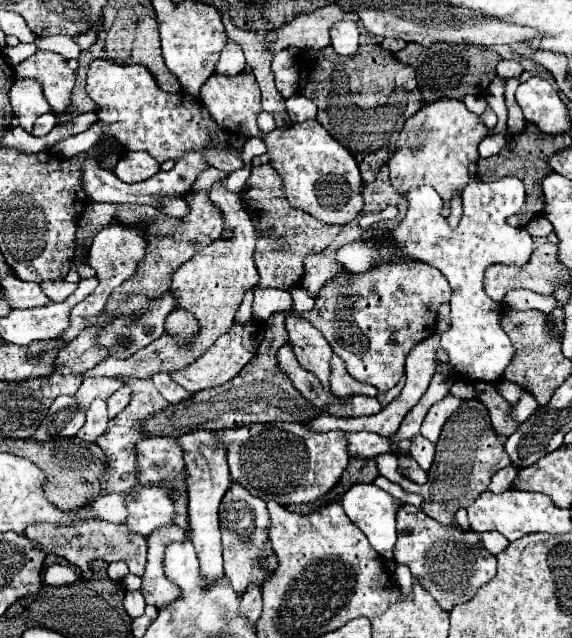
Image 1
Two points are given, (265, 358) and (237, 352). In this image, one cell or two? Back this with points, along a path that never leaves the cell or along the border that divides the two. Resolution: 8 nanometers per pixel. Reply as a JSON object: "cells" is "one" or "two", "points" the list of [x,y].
{"cells":"two","points":[[193,393],[217,388],[233,380],[242,371],[242,368],[256,355],[264,337],[265,321]]}

